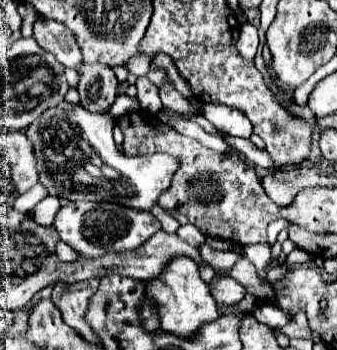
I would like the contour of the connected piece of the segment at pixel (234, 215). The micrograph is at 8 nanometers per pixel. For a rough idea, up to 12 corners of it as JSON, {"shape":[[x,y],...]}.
{"shape":[[145,111],[115,117],[125,155],[173,153],[159,205],[239,245],[267,243],[283,207],[237,153]]}

